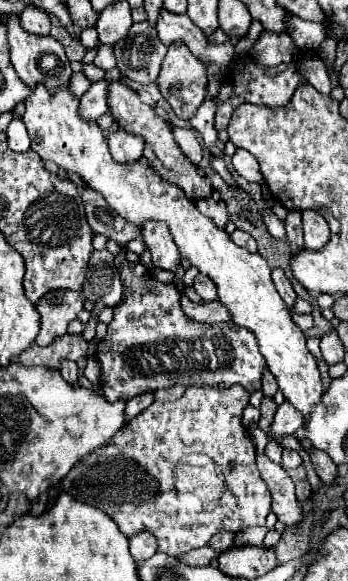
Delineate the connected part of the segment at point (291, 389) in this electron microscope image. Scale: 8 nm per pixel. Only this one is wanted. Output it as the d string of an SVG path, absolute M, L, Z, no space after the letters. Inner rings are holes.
M37 84L25 98L23 122L31 136L31 150L35 150L41 160L51 160L59 168L79 174L91 188L105 196L107 204L111 204L119 216L137 226L143 226L145 220L161 220L169 226L181 258L189 260L191 266L199 268L201 274L217 284L219 300L227 304L233 322L255 334L259 352L267 368L275 374L283 396L307 420L309 412L323 396L321 376L315 358L305 346L303 332L291 320L287 304L283 304L283 298L275 290L269 264L259 254L233 244L229 234L211 224L177 184L163 180L151 166L143 166L141 162L115 162L109 154L103 130L97 122L87 122L79 116L79 98L75 98L69 88L49 92L43 84Z

